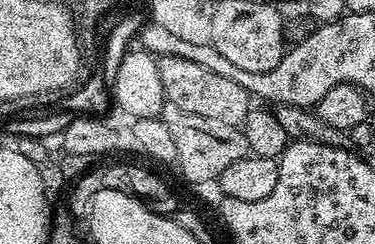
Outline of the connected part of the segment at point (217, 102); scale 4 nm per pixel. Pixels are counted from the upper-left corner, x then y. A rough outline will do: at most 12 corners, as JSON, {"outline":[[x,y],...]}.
{"outline":[[157,57],[168,104],[240,126],[251,98],[203,63]]}

